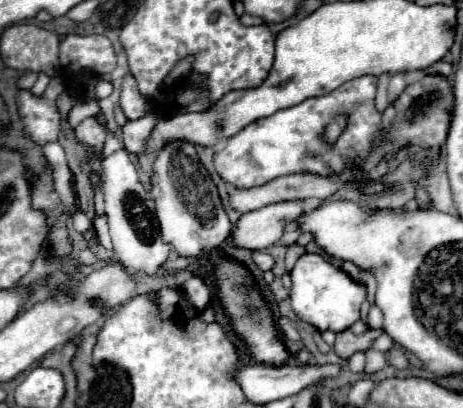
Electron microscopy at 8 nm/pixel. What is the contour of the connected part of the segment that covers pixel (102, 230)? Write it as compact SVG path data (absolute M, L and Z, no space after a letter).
M96 216L96 222L94 222L94 226L96 226L96 232L101 244L106 249L111 249L112 242L109 235L109 229L108 229L106 216Z

